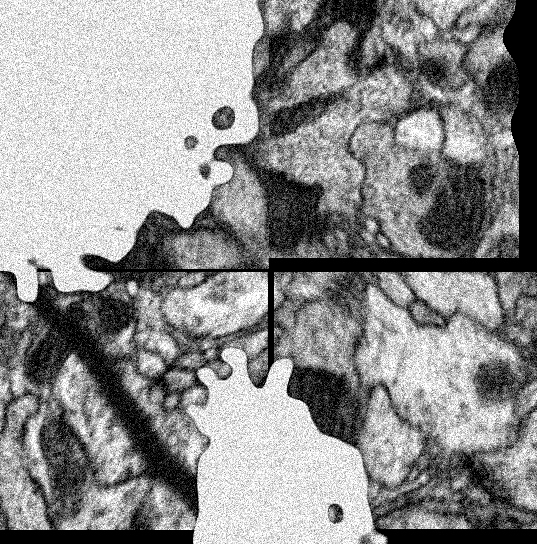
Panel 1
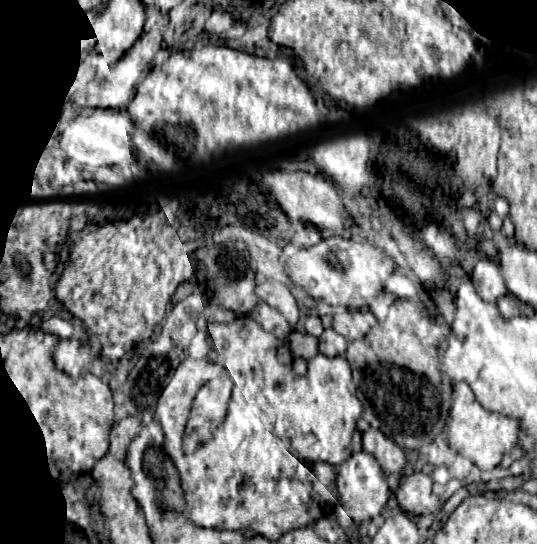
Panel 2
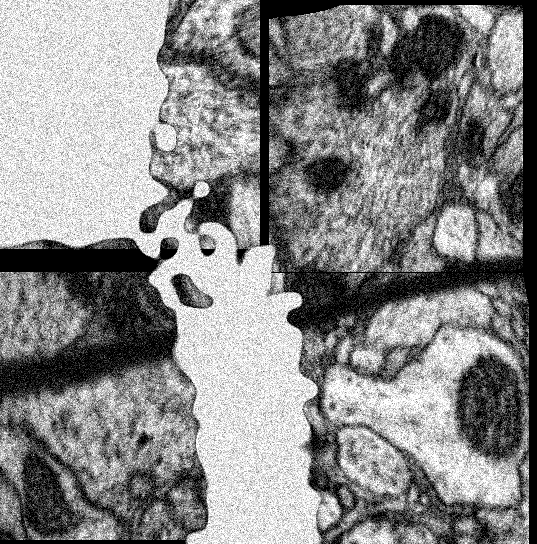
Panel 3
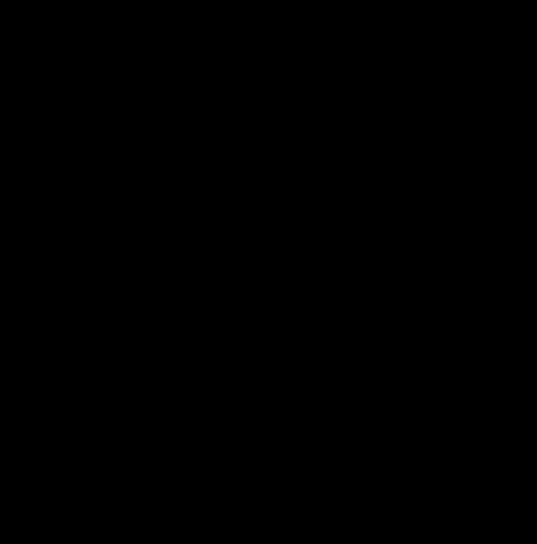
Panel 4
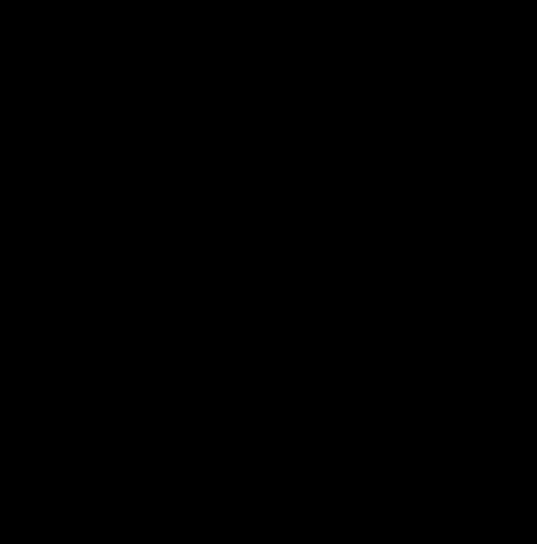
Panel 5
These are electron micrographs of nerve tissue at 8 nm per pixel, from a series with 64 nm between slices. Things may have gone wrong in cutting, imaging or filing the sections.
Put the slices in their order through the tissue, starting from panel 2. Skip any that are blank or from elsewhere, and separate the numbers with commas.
2, 1, 3

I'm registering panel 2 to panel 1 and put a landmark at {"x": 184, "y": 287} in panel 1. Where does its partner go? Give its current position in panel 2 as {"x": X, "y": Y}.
{"x": 300, "y": 244}

